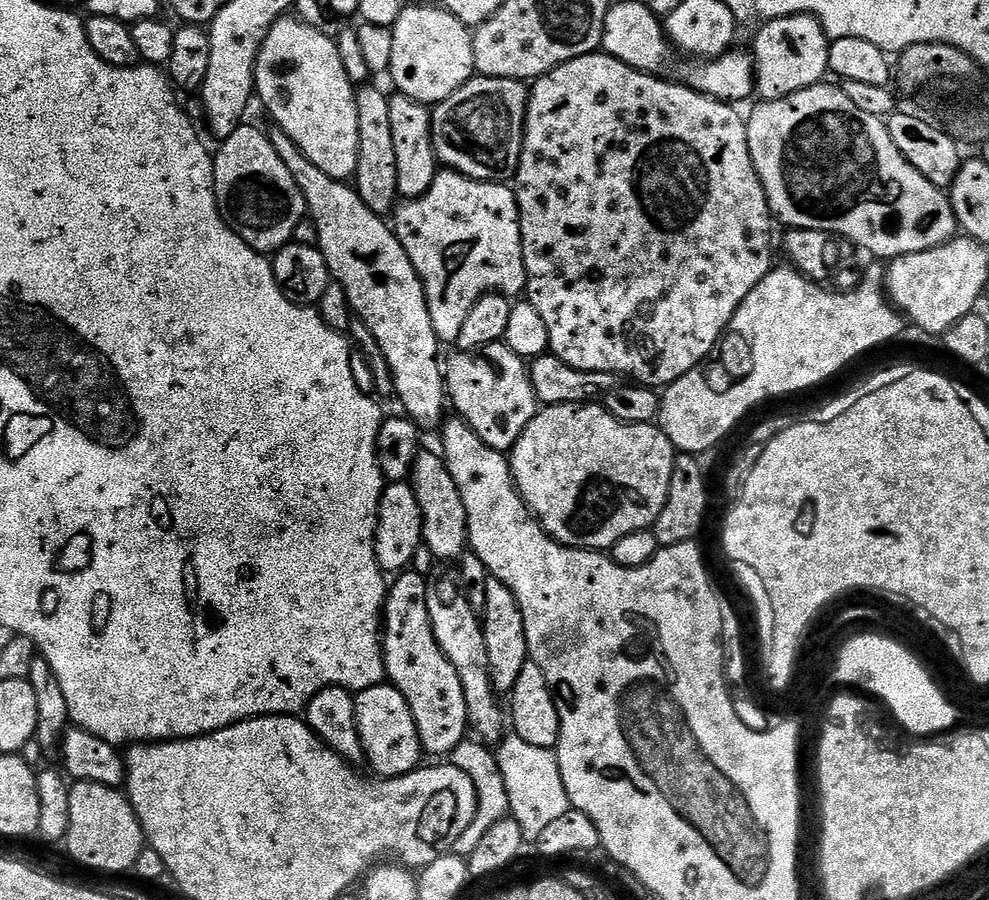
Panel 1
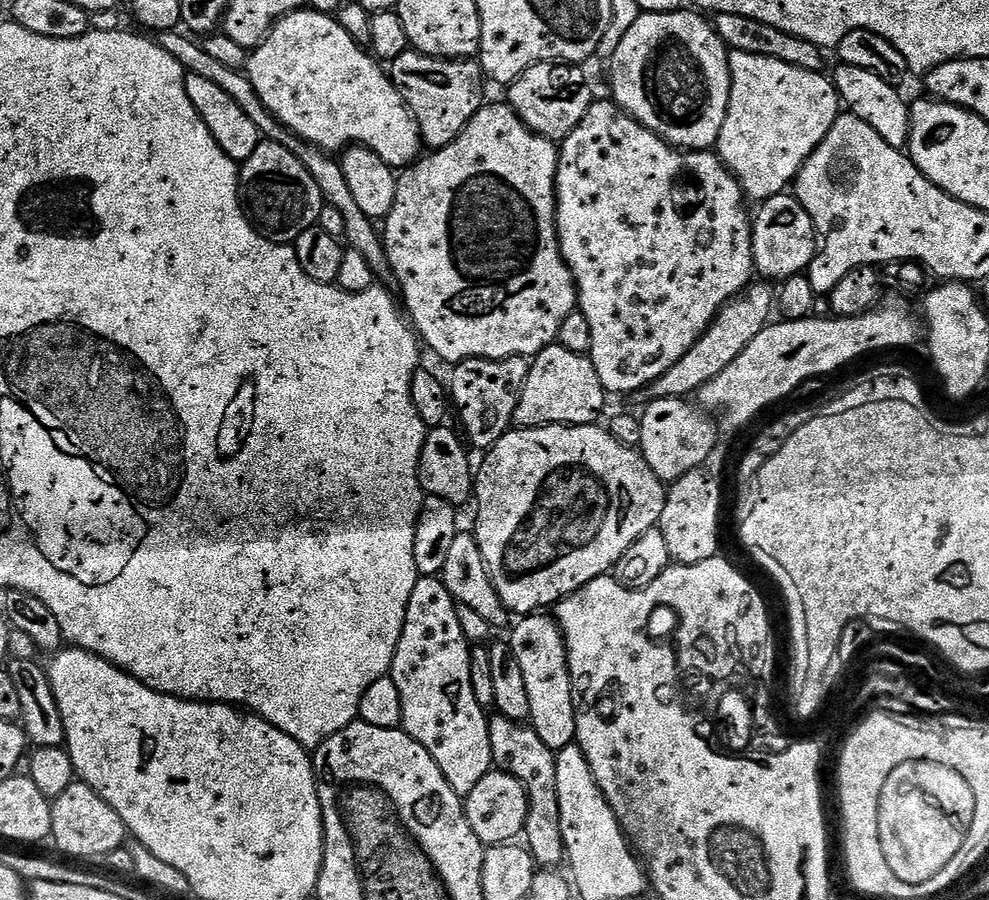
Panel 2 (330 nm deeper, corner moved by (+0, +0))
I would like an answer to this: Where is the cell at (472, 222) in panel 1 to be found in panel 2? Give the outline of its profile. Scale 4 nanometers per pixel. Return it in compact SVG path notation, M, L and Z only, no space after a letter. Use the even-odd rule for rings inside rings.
M488 102L478 109L474 118L470 118L462 134L458 134L458 138L454 138L450 146L437 148L426 156L417 159L415 164L399 173L394 206L382 224L382 239L388 255L388 267L391 275L396 275L396 280L400 283L399 295L410 317L411 327L425 345L428 343L442 359L449 360L449 365L452 366L462 363L463 360L511 361L513 358L520 358L516 356L535 358L541 350L557 343L562 322L566 322L566 318L570 318L570 314L578 308L576 279L572 276L568 263L562 258L560 239L556 233L556 171L560 157L557 145L544 136L531 132L520 121L520 115L513 110L511 104Z

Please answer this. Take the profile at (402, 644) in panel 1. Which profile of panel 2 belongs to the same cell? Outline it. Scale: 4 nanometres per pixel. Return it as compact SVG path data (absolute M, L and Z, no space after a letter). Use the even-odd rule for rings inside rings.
M421 576L406 606L406 622L394 654L391 677L402 694L402 727L438 762L452 789L466 797L488 772L493 771L489 713L484 713L472 681L470 641L458 622L458 601L446 590L443 579Z

